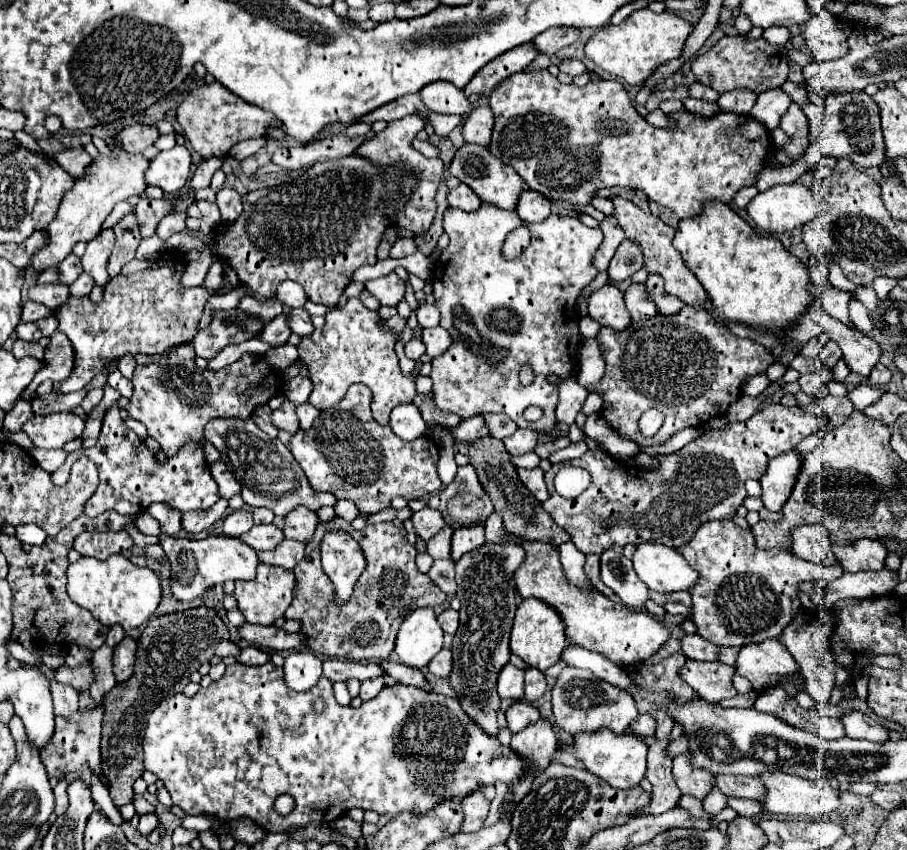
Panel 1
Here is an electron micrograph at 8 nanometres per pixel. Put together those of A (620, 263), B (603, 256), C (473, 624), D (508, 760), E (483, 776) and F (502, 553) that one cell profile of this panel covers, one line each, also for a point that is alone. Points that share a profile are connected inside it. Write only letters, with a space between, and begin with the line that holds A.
A
B
C F
D E

